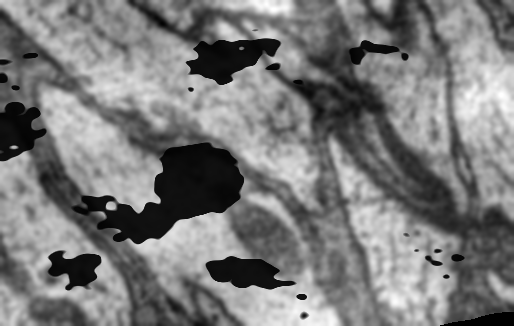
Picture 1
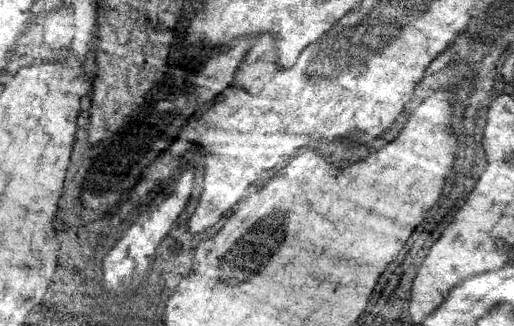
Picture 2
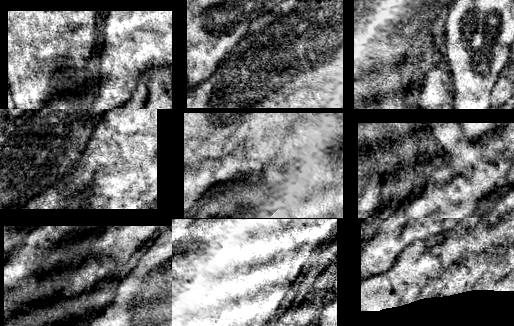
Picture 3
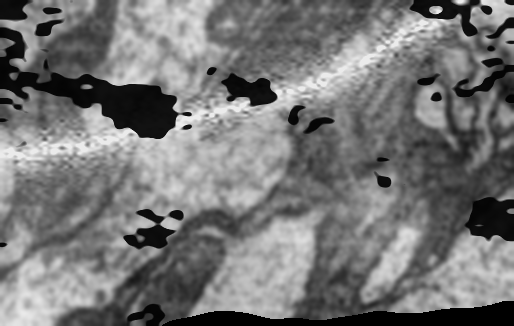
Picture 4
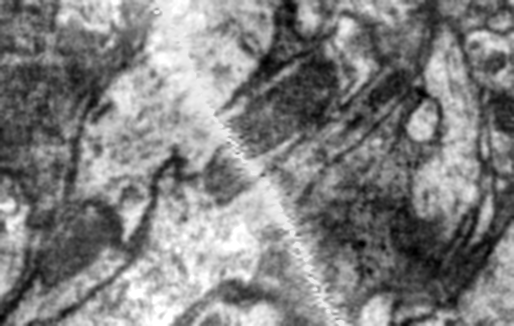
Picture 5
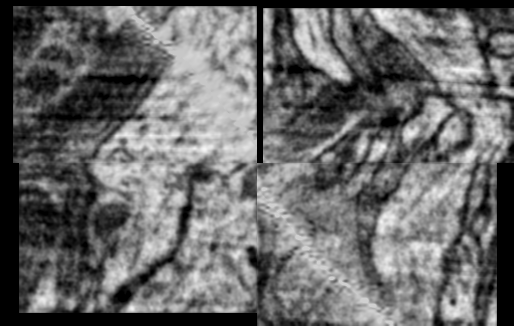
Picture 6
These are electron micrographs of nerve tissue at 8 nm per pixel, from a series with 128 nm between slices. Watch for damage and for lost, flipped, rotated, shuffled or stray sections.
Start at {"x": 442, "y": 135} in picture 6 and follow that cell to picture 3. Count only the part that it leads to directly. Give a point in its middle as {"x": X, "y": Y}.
{"x": 454, "y": 192}

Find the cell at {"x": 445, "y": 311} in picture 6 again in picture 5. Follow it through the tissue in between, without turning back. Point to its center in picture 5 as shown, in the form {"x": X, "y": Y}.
{"x": 484, "y": 222}

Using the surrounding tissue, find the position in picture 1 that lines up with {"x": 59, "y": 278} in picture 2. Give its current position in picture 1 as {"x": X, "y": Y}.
{"x": 482, "y": 272}

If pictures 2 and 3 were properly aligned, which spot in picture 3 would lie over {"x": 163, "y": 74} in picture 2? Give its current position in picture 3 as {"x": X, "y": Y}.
{"x": 88, "y": 77}

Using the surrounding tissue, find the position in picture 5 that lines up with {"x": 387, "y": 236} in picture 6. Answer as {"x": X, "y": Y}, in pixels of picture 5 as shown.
{"x": 390, "y": 224}

